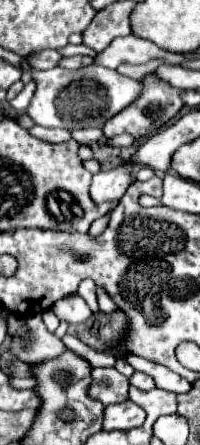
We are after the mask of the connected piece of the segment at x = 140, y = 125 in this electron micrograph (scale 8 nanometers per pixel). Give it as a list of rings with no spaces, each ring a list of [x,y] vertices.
[[[148,72],[140,82],[142,82],[142,86],[144,86],[144,90],[140,92],[140,98],[136,98],[136,102],[132,102],[132,106],[126,106],[124,110],[120,110],[120,114],[112,116],[112,118],[104,124],[102,132],[104,132],[106,138],[116,136],[116,134],[124,134],[124,132],[130,134],[130,136],[134,136],[136,140],[138,140],[138,138],[144,138],[144,136],[156,132],[156,130],[158,130],[160,126],[164,126],[166,122],[170,122],[170,120],[182,110],[182,106],[184,106],[184,102],[182,102],[182,92],[184,92],[184,90],[172,88],[168,82],[160,80],[154,72]]]

